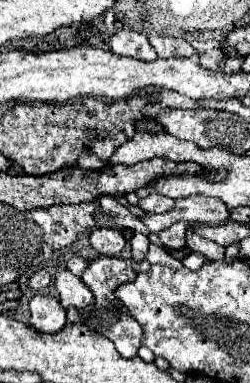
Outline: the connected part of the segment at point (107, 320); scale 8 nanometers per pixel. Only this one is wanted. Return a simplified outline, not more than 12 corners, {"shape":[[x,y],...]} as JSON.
{"shape":[[99,257],[83,273],[95,303],[81,315],[135,357],[141,325],[115,299],[135,281],[127,259]]}

